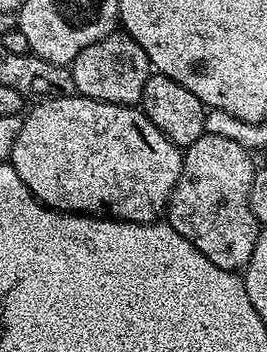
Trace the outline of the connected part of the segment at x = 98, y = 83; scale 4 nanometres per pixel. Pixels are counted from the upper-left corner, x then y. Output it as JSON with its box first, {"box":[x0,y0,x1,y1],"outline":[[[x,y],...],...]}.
{"box":[74,33,152,106],"outline":[[[126,33],[123,38],[114,38],[111,34],[96,40],[96,44],[88,44],[84,52],[80,52],[82,58],[76,56],[75,62],[78,63],[78,83],[74,89],[82,86],[78,91],[81,97],[100,100],[101,102],[111,102],[117,106],[134,106],[141,103],[144,84],[149,80],[152,73],[152,67],[144,48],[140,44],[134,46],[136,40],[133,38],[126,42]]]}

